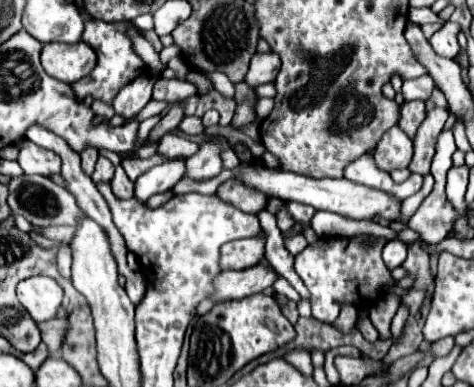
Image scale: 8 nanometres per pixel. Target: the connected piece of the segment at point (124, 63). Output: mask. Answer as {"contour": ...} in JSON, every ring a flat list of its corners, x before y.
{"contour":[[88,20,86,28,84,28,84,34,82,34,82,40,96,52,98,62,96,62,96,68,92,70,92,74,88,78,82,78,82,80,72,84,72,90,74,90,78,100,84,100,86,96,92,96,94,100,102,100,106,104,112,104,114,94,118,94,118,90,122,86,126,86,128,82,132,82,134,78,138,78,140,74,146,72,144,62,130,48,124,22,108,24,108,22,102,22,102,20]]}

